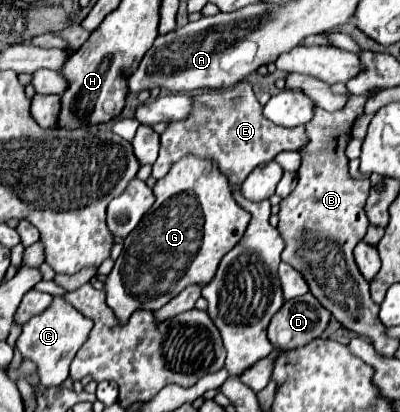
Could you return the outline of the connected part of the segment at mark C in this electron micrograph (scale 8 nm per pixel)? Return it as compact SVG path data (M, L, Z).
M56 297L54 303L40 315L34 315L22 327L22 335L16 341L16 349L24 359L30 359L38 367L40 383L44 387L56 387L68 377L68 367L78 349L86 343L88 333L92 331L92 321L86 319L78 309L66 303L62 297Z

